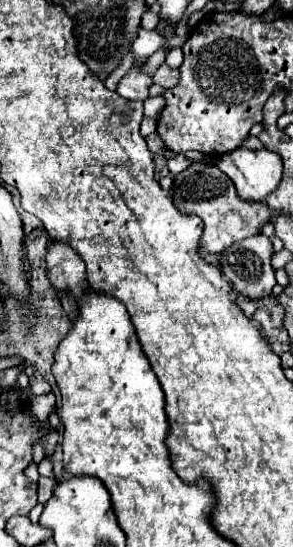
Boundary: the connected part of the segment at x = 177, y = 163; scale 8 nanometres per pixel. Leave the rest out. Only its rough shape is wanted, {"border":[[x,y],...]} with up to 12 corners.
{"border":[[177,154],[167,162],[171,174],[179,174],[193,164],[193,160]]}

